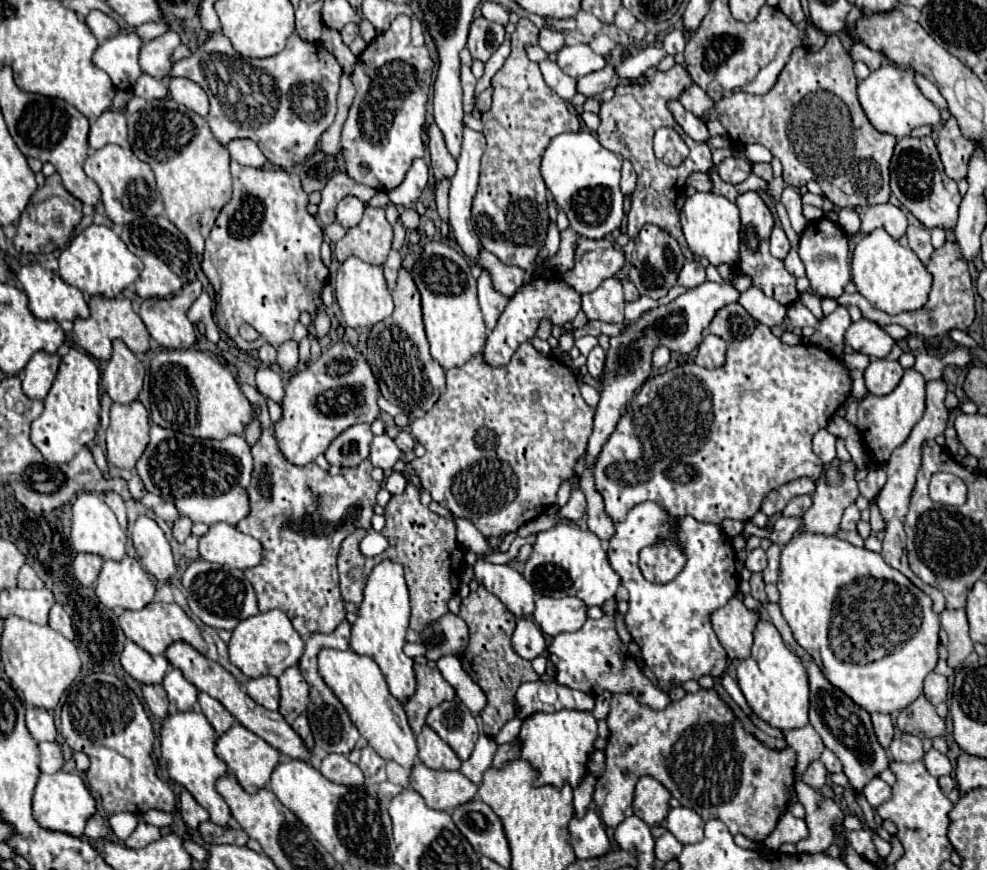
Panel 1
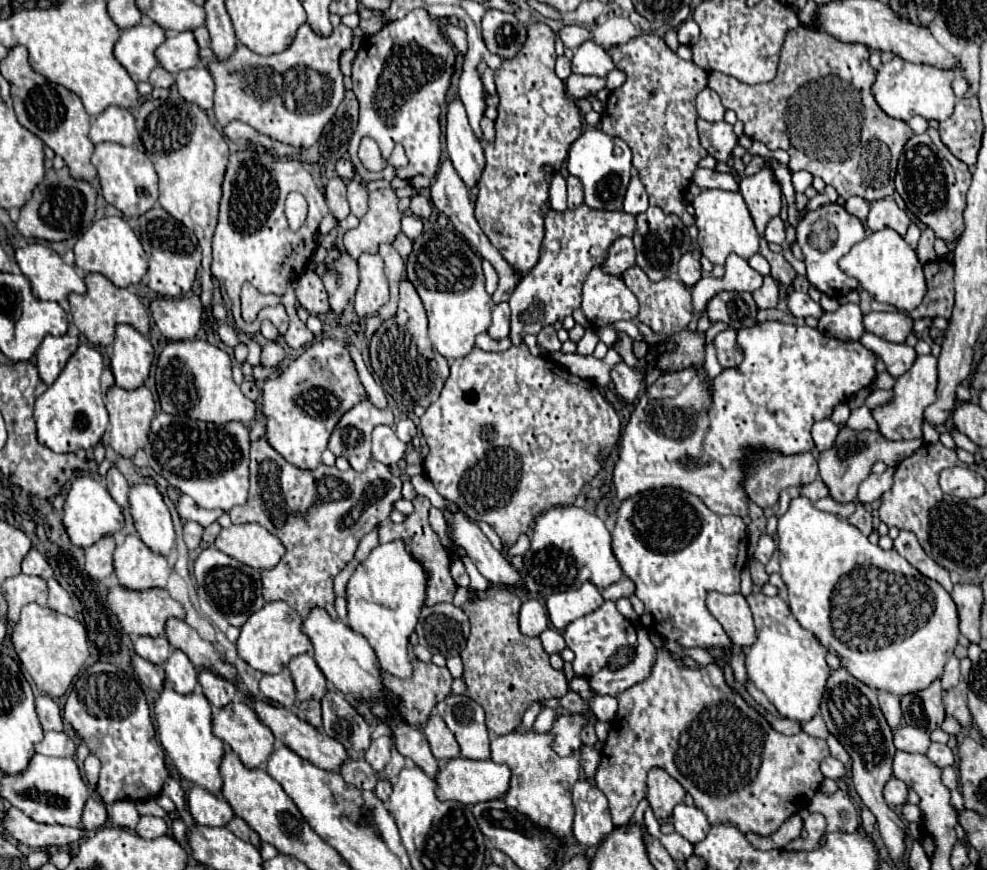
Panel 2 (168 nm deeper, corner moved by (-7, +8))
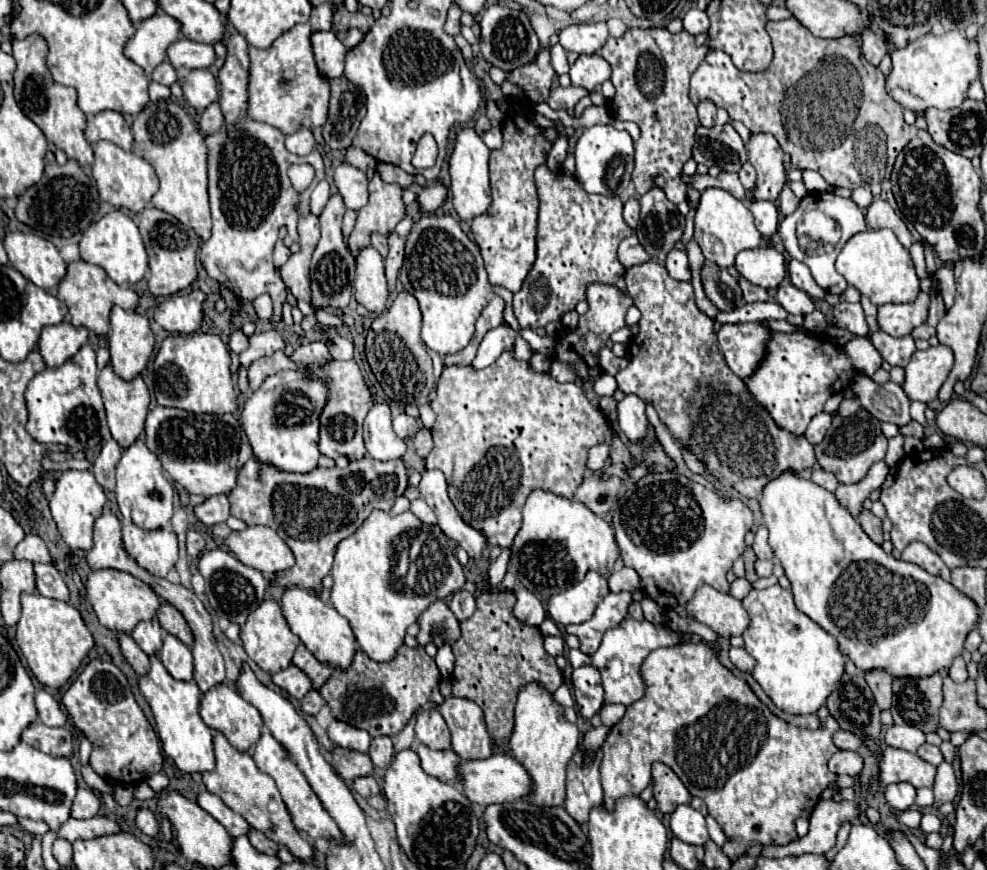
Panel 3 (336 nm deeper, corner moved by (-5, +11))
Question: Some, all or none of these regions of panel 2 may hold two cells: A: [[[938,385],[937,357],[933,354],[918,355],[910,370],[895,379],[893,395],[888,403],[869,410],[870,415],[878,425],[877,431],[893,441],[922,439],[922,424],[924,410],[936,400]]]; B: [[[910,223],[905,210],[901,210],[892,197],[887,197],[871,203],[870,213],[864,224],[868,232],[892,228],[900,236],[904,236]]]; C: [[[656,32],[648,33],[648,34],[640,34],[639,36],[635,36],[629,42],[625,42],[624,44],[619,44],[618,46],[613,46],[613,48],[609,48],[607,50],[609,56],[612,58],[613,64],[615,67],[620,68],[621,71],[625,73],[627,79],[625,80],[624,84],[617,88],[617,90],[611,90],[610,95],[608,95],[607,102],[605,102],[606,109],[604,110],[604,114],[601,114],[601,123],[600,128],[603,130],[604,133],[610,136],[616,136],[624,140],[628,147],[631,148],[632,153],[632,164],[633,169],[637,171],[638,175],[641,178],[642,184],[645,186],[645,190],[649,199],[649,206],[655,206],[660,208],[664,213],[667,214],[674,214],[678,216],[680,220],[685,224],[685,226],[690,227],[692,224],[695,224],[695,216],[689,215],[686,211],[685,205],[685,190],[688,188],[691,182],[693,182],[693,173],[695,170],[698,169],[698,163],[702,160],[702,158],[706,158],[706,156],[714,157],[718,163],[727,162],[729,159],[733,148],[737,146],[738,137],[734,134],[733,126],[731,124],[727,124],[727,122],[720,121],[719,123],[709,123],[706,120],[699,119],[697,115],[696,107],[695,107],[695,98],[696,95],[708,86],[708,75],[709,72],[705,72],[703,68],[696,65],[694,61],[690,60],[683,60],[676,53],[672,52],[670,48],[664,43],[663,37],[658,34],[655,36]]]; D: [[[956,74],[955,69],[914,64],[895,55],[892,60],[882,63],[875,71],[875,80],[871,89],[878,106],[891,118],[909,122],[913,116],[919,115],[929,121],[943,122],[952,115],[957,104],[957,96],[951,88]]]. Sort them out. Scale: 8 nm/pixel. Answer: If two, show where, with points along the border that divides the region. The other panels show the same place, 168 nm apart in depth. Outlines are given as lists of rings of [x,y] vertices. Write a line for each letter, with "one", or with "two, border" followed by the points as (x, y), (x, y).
A: one
B: one
C: two, border (698, 118), (695, 124), (699, 143), (708, 155)
D: one

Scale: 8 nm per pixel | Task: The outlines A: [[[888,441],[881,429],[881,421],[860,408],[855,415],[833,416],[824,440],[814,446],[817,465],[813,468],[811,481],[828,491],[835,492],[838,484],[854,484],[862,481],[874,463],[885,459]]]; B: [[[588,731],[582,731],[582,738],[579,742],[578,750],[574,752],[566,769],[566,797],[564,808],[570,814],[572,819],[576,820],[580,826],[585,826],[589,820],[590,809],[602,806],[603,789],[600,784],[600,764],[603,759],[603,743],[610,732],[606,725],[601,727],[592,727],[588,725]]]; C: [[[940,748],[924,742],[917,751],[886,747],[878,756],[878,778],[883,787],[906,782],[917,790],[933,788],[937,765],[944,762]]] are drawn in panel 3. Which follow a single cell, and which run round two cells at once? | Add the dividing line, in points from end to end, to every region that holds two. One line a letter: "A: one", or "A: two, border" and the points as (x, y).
A: two, border (817, 465), (829, 470), (839, 482)
B: one
C: two, border (914, 752), (923, 760), (936, 766)

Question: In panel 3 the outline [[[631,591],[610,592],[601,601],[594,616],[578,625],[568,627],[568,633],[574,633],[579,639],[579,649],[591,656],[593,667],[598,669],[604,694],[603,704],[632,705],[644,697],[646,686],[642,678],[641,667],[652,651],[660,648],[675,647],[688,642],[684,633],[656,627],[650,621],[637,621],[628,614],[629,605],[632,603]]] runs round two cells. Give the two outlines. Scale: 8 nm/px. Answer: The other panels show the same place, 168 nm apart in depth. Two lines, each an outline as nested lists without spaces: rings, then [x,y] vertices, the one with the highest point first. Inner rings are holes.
[[[631,591],[610,592],[595,609],[594,616],[589,621],[568,627],[568,633],[574,633],[578,637],[580,651],[590,656],[596,652],[604,633],[608,629],[617,628],[625,620],[632,598]]]
[[[627,614],[617,628],[608,629],[602,637],[602,641],[596,652],[591,655],[593,667],[598,669],[604,694],[603,704],[622,704],[632,705],[644,697],[646,686],[642,678],[641,667],[652,651],[660,648],[675,647],[688,642],[684,633],[656,627],[650,621],[637,621],[634,617]]]

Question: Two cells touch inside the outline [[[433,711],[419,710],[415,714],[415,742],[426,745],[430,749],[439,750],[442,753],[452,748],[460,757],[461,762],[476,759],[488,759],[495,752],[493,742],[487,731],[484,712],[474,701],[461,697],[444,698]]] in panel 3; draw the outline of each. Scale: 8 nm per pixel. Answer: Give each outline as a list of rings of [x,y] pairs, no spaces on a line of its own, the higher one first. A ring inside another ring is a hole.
[[[461,697],[444,698],[437,711],[444,717],[451,734],[451,748],[460,757],[461,762],[476,759],[488,759],[495,752],[493,742],[487,731],[484,712],[474,701]]]
[[[437,709],[419,710],[415,714],[415,742],[442,753],[451,748],[451,734],[446,720]]]

